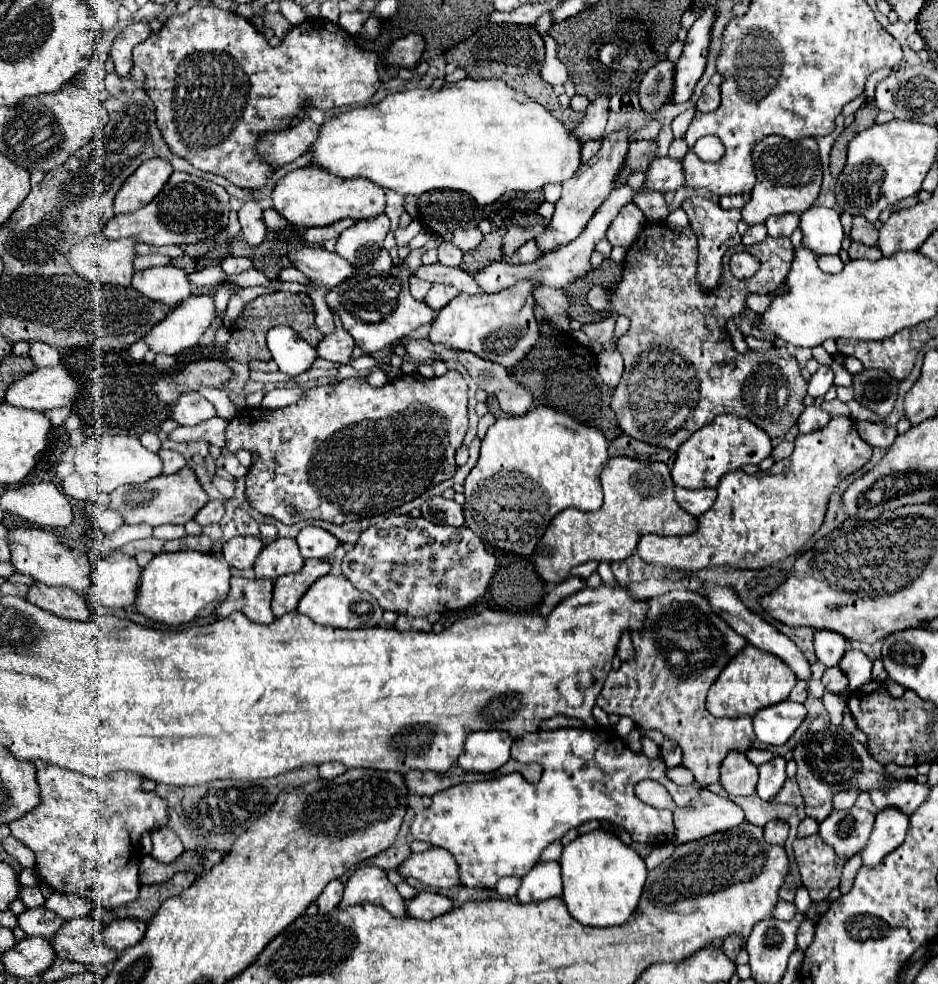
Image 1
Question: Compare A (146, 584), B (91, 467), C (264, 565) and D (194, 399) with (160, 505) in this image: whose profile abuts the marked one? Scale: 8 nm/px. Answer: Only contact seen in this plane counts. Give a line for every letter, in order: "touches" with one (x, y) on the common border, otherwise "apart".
A: apart
B: touches (137, 484)
C: apart
D: apart

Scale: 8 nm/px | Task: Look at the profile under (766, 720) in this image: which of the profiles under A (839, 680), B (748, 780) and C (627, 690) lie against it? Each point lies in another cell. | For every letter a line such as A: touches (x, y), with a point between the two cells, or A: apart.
A: apart
B: apart
C: touches (752, 728)

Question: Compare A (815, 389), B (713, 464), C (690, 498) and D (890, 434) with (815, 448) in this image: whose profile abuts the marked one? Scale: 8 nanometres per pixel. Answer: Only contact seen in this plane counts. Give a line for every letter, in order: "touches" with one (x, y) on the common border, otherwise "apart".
A: apart
B: touches (724, 474)
C: touches (710, 506)
D: touches (862, 437)

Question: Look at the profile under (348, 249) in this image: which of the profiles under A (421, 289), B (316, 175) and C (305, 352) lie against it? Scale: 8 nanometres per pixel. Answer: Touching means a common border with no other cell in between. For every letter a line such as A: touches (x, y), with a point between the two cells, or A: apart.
A: apart
B: touches (369, 217)
C: apart

